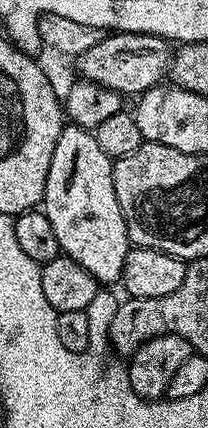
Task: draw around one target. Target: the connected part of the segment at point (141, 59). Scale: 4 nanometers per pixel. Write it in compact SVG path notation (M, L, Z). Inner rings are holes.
M115 31L106 34L99 45L87 49L87 53L76 56L76 74L87 81L95 81L95 85L107 85L107 89L115 89L115 93L123 97L136 97L158 86L164 80L161 78L170 74L174 54L170 40L158 35Z

